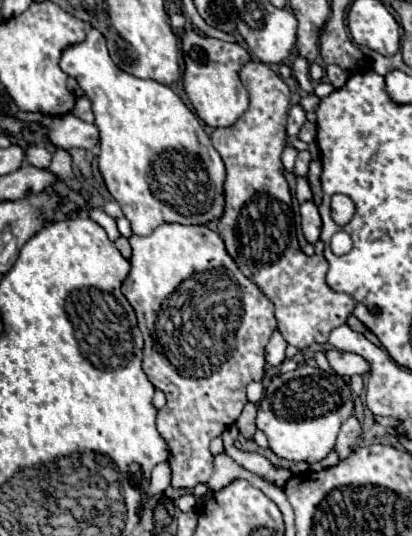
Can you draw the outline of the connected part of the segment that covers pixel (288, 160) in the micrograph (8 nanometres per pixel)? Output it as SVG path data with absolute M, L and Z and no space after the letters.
M286 147L281 155L281 161L285 170L292 174L294 174L293 169L297 154L298 150L293 147Z

